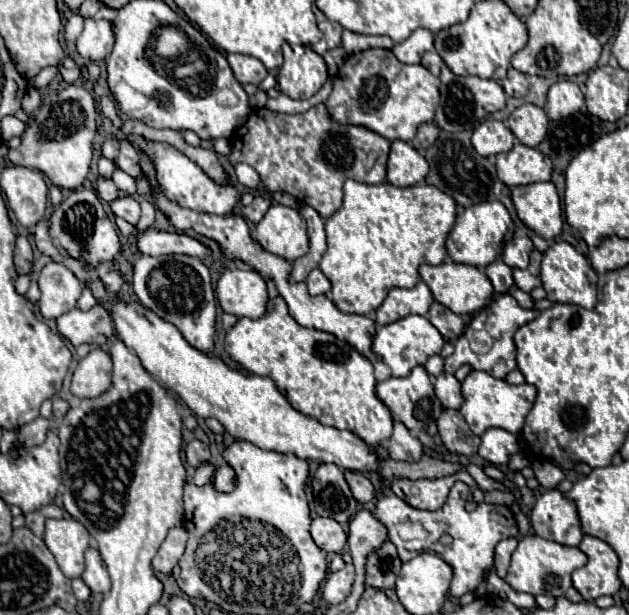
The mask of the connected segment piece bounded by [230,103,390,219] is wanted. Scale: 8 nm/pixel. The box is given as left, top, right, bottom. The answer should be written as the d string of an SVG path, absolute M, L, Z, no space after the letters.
M318 103L300 115L280 115L268 109L252 111L246 125L232 135L230 161L244 161L258 171L260 193L286 191L328 219L342 207L342 183L346 179L360 183L386 181L388 151L388 139L366 127L334 121L326 105Z

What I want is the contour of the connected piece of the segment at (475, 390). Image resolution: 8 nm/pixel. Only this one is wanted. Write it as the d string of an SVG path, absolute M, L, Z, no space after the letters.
M470 371L462 383L462 397L464 403L460 413L464 415L470 431L474 435L482 435L490 427L500 427L510 433L520 433L524 425L524 417L532 409L536 401L536 387L534 385L510 385L504 379L496 379L486 371Z

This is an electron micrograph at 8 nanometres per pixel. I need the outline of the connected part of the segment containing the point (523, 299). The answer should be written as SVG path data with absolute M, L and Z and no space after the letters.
M512 287L510 291L508 291L518 303L520 303L520 307L524 307L524 309L532 309L534 307L534 301L532 301L532 297L528 295L528 293L524 293L524 291L520 291L518 287Z

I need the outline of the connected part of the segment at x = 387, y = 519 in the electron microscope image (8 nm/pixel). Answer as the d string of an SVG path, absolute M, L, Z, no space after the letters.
M456 481L444 507L436 511L420 511L398 499L396 495L386 495L376 503L376 519L382 521L388 529L388 539L396 545L400 559L404 561L404 541L398 535L398 525L404 521L420 521L424 529L428 531L428 537L424 539L424 551L440 555L452 569L454 577L450 583L450 595L462 597L466 593L472 593L494 569L494 547L498 541L508 537L518 537L518 523L514 519L514 513L504 505L490 505L490 503L478 503L476 509L468 509L468 501L472 497L472 491L466 483Z

